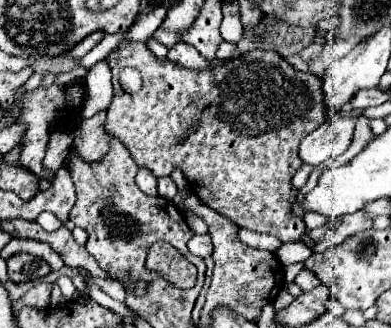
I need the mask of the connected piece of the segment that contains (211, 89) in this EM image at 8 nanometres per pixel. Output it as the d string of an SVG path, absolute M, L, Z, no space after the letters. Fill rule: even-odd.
M122 41L118 45L118 49L114 53L110 53L110 69L112 69L112 85L114 85L114 99L108 107L108 117L106 117L106 131L110 131L112 135L116 135L130 151L130 155L134 157L134 161L138 163L138 167L148 167L152 169L152 173L156 177L166 177L170 175L172 171L180 169L192 189L194 195L198 195L198 199L206 205L210 205L212 209L218 209L222 215L226 215L230 221L234 221L238 227L246 227L246 229L252 229L252 231L258 231L258 233L268 233L268 235L274 235L278 237L282 243L296 243L296 241L302 241L302 235L306 231L306 225L302 221L302 217L294 215L292 207L294 207L294 201L296 201L296 195L298 195L298 189L292 185L292 177L294 173L304 165L304 161L300 159L298 155L298 145L300 141L312 133L314 129L318 129L318 125L322 125L328 117L326 113L326 101L322 101L322 79L320 77L314 77L312 73L304 73L304 71L298 71L296 67L292 67L282 55L278 55L276 51L266 51L266 49L254 49L254 51L248 51L240 57L234 57L234 59L228 59L224 61L222 65L216 65L216 67L208 67L208 69L188 69L184 65L178 65L178 63L172 63L170 59L158 59L148 47L146 43L128 43L128 41ZM122 67L136 67L142 75L142 89L134 95L122 91L120 83L118 83L118 73Z

